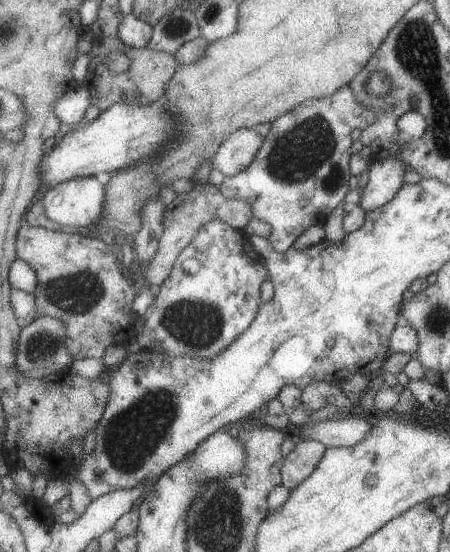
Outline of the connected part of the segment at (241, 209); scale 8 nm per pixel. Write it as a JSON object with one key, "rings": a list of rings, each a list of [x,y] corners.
{"rings":[[[195,184],[188,193],[173,195],[172,201],[167,201],[165,212],[165,232],[161,236],[160,247],[157,256],[145,266],[145,274],[137,274],[137,266],[134,267],[133,274],[142,277],[144,283],[153,289],[160,289],[162,284],[171,276],[171,271],[184,251],[199,234],[199,230],[212,220],[223,220],[231,224],[233,228],[244,231],[247,225],[253,220],[255,214],[251,204],[247,200],[237,200],[237,198],[227,198],[218,185]]]}

